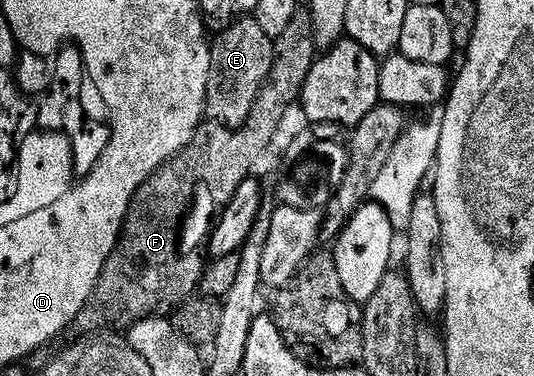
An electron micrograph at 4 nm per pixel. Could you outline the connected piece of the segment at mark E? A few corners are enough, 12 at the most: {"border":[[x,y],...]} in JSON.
{"border":[[254,18],[211,41],[209,121],[248,123],[278,49]]}

